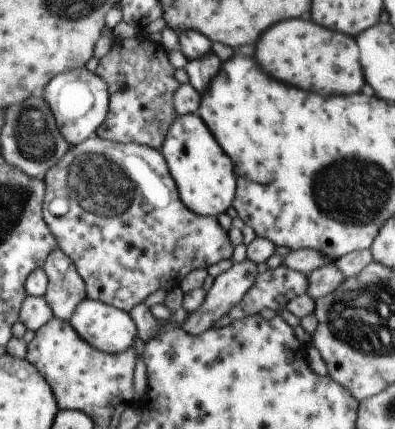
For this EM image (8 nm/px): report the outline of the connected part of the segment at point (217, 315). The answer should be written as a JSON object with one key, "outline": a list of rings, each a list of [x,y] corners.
{"outline":[[[246,258],[215,277],[211,289],[197,310],[188,313],[182,330],[186,334],[199,336],[212,329],[215,321],[229,314],[238,305],[248,289],[255,284],[258,269],[253,261]]]}

